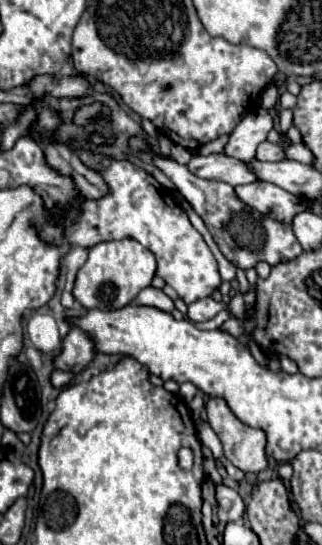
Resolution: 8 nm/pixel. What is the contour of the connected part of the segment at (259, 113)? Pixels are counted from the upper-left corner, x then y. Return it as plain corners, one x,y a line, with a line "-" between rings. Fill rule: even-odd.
255,109
241,119
235,131
229,135
229,143
225,145
225,155
235,159
253,159
255,149
261,141
267,139
267,133
273,129
273,117
267,109

